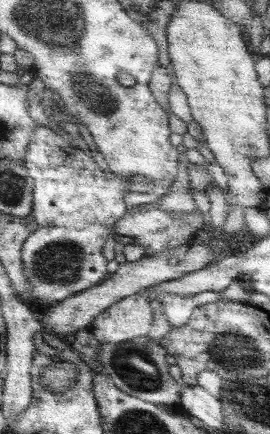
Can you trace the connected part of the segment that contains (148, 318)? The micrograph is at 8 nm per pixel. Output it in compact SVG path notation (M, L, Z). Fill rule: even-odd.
M145 294L121 299L97 316L90 330L102 346L148 337L155 326L152 304Z

